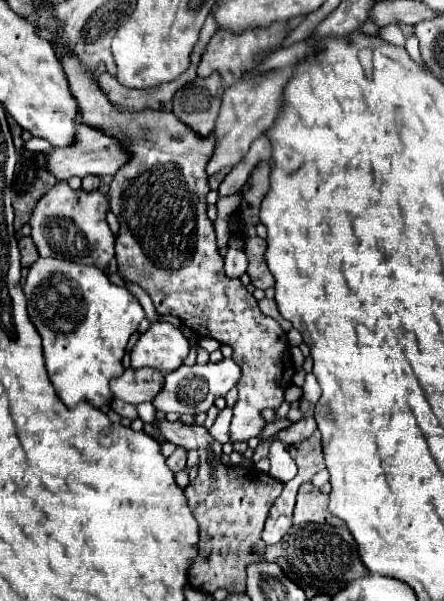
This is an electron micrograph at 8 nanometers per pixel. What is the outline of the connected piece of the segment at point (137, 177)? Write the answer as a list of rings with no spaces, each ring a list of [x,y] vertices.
[[[63,60],[63,70],[83,112],[83,122],[115,136],[129,154],[127,164],[115,172],[109,188],[111,212],[121,224],[115,240],[119,274],[139,284],[151,296],[159,314],[177,316],[195,334],[211,336],[233,348],[233,360],[241,366],[243,376],[237,384],[239,398],[233,406],[229,438],[253,438],[255,412],[259,436],[265,428],[261,410],[281,406],[285,388],[291,384],[293,362],[285,330],[277,320],[261,314],[257,300],[241,280],[227,278],[223,270],[205,202],[209,194],[205,168],[213,150],[211,136],[195,136],[171,112],[119,112],[107,104],[95,78],[79,72],[75,60]]]

